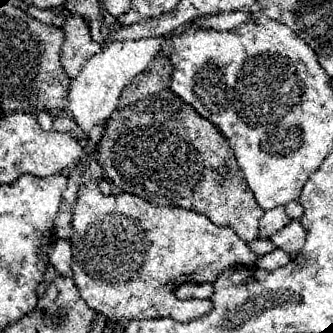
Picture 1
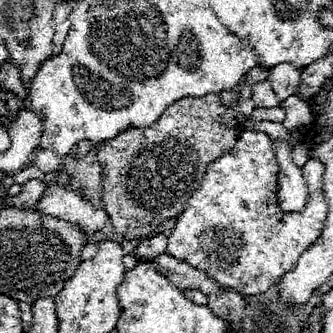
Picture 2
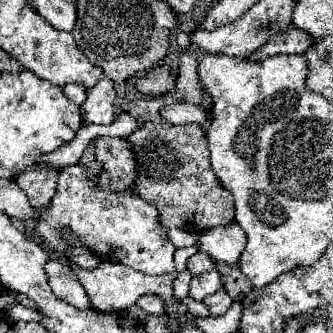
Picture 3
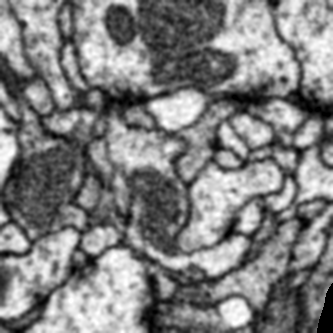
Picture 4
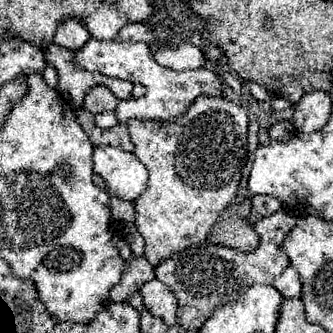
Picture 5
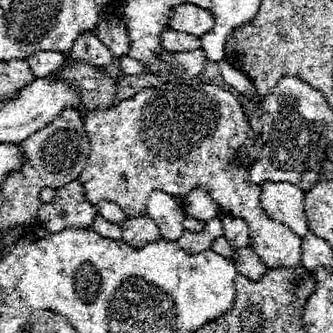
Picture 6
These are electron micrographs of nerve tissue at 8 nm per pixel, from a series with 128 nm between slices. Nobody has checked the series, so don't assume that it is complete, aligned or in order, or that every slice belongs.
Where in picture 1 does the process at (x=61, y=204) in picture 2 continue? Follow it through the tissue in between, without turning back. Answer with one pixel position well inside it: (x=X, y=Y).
(x=94, y=94)

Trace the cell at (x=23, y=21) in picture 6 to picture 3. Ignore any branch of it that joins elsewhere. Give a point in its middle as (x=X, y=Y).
(x=50, y=53)

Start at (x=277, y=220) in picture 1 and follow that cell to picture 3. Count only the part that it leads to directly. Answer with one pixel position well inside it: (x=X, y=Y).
(x=209, y=283)

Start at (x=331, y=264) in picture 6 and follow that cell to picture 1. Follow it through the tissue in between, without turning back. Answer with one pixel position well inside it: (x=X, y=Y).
(x=291, y=238)

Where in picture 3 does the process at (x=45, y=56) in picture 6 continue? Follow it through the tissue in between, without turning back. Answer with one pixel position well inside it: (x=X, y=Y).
(x=62, y=15)

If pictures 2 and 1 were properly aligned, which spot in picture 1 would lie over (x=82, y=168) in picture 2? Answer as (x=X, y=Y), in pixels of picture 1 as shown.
(x=133, y=88)

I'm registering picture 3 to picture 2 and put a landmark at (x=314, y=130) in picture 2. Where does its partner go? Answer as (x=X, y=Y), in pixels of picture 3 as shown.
(x=166, y=319)

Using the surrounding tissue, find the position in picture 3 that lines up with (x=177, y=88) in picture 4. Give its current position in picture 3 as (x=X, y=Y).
(x=235, y=172)

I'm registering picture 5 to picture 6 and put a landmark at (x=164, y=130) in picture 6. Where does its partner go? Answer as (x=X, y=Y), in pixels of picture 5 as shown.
(x=203, y=164)

